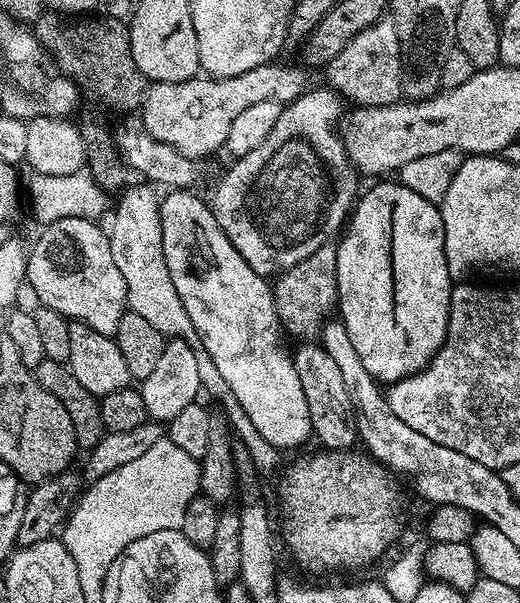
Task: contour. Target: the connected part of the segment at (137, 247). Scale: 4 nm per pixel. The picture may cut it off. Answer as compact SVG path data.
M151 185L127 187L114 214L112 228L109 229L109 240L111 242L111 253L114 262L117 263L118 270L126 280L127 286L127 307L152 323L157 327L167 339L178 339L186 342L194 350L194 358L197 359L198 380L201 391L220 402L239 443L246 446L247 452L251 456L259 455L258 448L264 452L270 450L269 443L262 438L258 430L254 430L254 422L246 415L246 410L239 405L238 398L234 395L234 390L230 390L230 385L226 378L219 373L218 366L214 366L214 360L202 346L201 339L198 338L194 324L190 316L186 313L186 308L182 305L181 296L174 289L174 282L170 279L170 272L166 267L165 254L162 249L162 230L160 216L160 198L150 188Z

